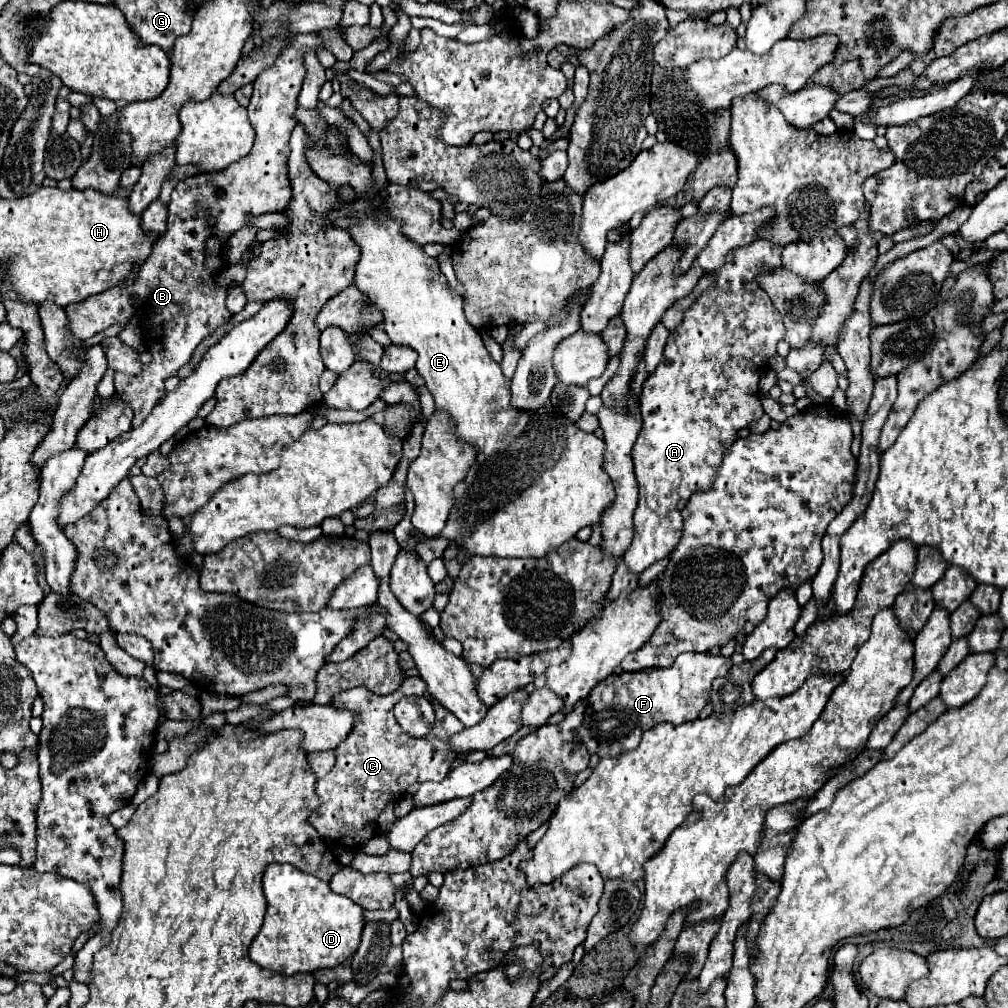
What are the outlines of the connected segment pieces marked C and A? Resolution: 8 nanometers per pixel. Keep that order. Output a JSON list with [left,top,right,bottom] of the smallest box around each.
[[310,678,464,848],[622,240,784,574]]

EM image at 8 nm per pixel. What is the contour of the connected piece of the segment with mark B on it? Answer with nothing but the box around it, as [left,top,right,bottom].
[66,34,322,426]

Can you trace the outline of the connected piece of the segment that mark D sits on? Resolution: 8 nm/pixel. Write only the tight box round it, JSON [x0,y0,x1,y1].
[250,864,364,972]

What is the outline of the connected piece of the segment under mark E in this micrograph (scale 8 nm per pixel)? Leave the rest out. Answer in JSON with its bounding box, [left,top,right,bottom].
[348,202,614,558]

